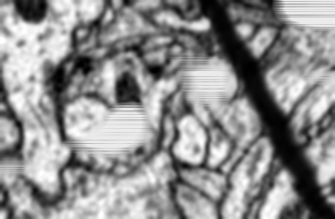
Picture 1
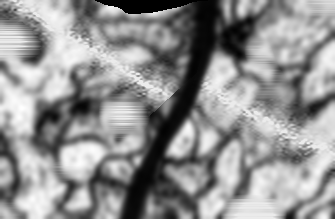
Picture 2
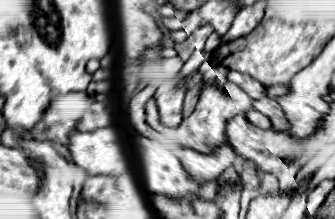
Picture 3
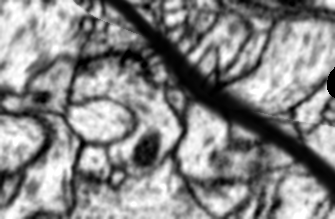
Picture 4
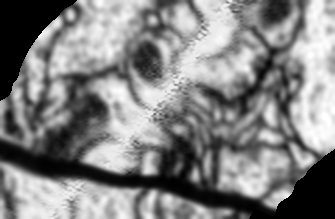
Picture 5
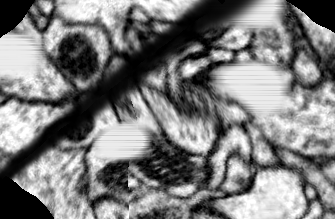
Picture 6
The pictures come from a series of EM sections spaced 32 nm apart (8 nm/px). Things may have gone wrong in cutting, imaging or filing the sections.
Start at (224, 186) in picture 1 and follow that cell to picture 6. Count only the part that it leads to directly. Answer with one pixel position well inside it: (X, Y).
(109, 213)

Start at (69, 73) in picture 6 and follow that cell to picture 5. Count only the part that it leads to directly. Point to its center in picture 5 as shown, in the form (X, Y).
(273, 13)

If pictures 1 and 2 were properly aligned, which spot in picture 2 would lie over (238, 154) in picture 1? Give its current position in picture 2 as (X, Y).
(219, 148)

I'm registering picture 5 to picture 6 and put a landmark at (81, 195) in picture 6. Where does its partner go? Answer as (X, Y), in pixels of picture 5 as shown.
(76, 64)

